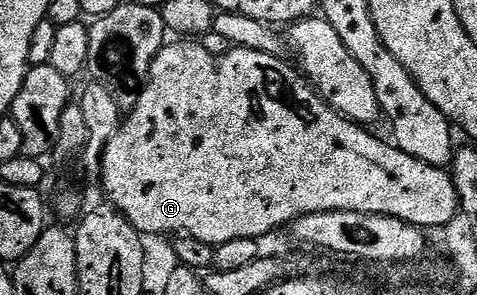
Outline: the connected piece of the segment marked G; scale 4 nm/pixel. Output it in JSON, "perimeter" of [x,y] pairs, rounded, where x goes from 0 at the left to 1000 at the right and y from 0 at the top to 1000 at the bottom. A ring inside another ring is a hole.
{"perimeter":[[[350,142],[342,149],[335,183],[327,183],[327,197],[319,210],[319,237],[314,261],[306,268],[294,308],[287,315],[289,342],[281,353],[281,369],[268,380],[258,403],[256,427],[247,451],[233,468],[218,522],[214,525],[214,576],[210,586],[210,614],[214,610],[214,637],[222,647],[222,664],[233,695],[245,705],[249,719],[260,725],[260,739],[268,739],[268,753],[277,753],[277,766],[287,786],[306,790],[310,797],[331,797],[350,807],[379,803],[386,797],[407,800],[419,820],[436,824],[447,834],[468,827],[470,820],[495,820],[495,807],[520,807],[522,814],[547,817],[549,800],[558,800],[564,786],[574,786],[581,773],[595,776],[616,756],[618,746],[637,729],[671,725],[673,719],[692,715],[734,715],[761,719],[763,725],[797,725],[799,732],[820,732],[822,739],[839,739],[847,753],[855,753],[864,766],[887,780],[925,780],[935,759],[945,756],[954,732],[962,729],[960,661],[956,658],[956,631],[935,569],[916,569],[914,563],[897,563],[897,549],[881,549],[881,536],[864,536],[864,522],[847,522],[847,508],[839,508],[824,485],[807,488],[801,475],[790,475],[782,461],[782,444],[769,441],[761,424],[742,417],[727,393],[715,393],[696,359],[688,359],[688,346],[677,325],[658,302],[658,288],[642,268],[639,254],[614,214],[597,217],[602,207],[589,190],[572,190],[570,183],[545,183],[545,169],[520,169],[518,163],[488,163],[478,183],[468,190],[447,190],[436,183],[436,169],[428,169],[421,142],[369,142],[363,149]]]}

